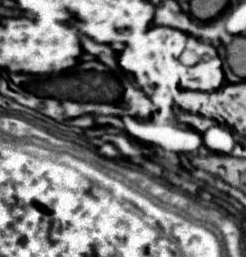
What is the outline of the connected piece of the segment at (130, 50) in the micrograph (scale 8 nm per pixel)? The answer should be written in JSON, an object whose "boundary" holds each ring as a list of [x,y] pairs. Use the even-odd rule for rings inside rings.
{"boundary":[[[151,27],[143,39],[127,43],[127,47],[119,53],[121,69],[133,75],[147,75],[153,87],[179,87],[179,89],[193,89],[193,91],[217,91],[225,83],[223,75],[223,61],[217,49],[209,43],[203,43],[179,29],[171,27]],[[175,35],[179,35],[179,43],[175,43]],[[185,49],[195,51],[199,57],[197,65],[185,67],[179,57]]]}

